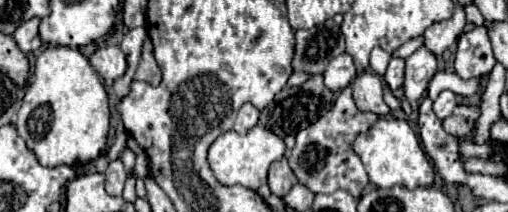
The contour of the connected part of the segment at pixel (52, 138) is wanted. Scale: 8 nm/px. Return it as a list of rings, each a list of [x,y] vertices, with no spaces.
[[[47,46],[35,60],[35,80],[27,86],[25,98],[17,112],[17,132],[37,156],[43,166],[73,166],[75,162],[89,162],[97,158],[107,144],[109,132],[109,104],[107,92],[101,84],[99,74],[91,68],[89,60],[75,48],[69,46]]]

